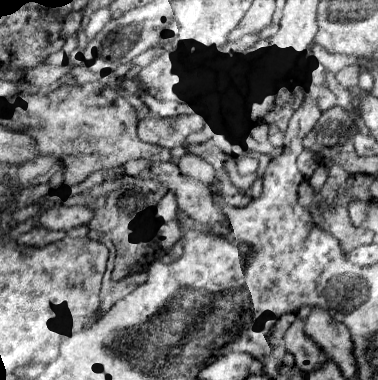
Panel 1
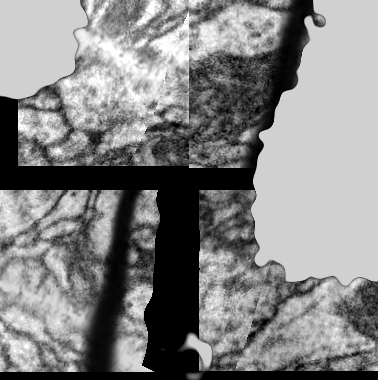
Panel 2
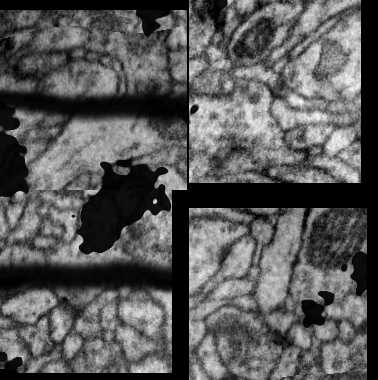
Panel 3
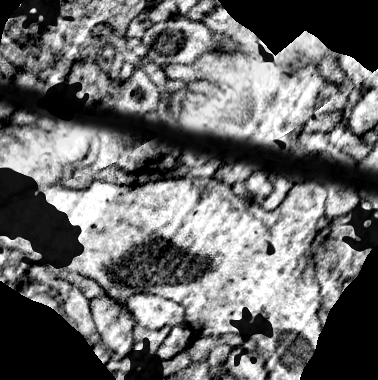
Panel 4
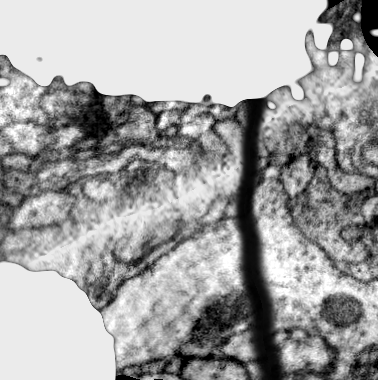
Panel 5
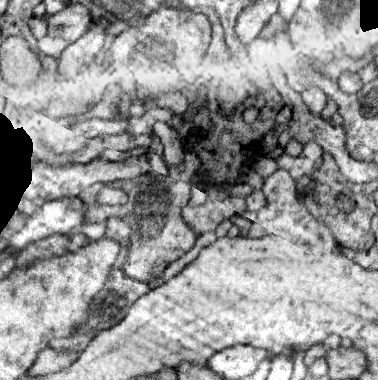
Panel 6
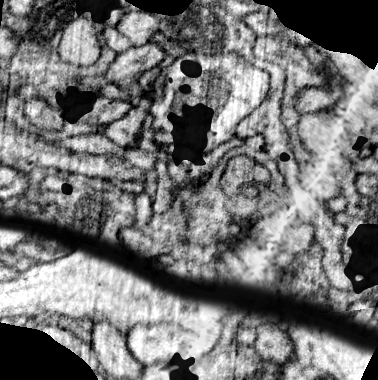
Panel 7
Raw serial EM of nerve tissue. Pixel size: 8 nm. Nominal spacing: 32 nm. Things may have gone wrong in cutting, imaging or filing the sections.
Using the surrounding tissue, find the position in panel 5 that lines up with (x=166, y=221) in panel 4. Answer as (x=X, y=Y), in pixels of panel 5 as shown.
(x=204, y=271)

